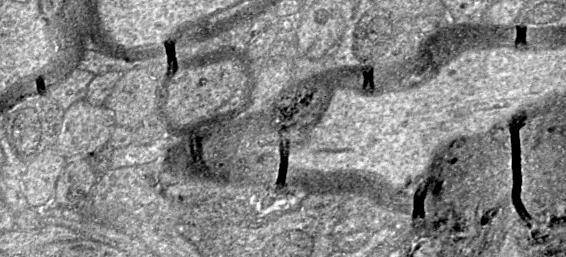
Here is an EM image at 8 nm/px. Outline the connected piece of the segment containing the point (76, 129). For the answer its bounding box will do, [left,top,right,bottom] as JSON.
[56,100,115,160]

